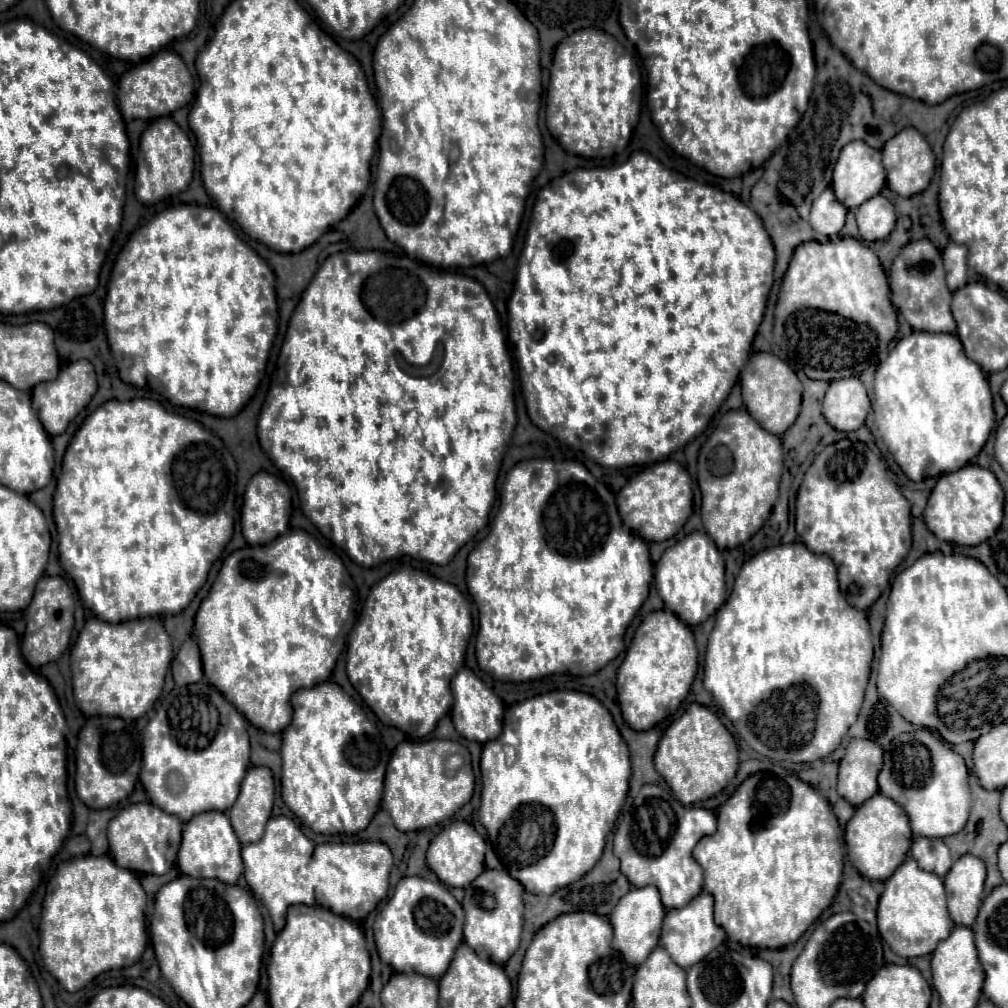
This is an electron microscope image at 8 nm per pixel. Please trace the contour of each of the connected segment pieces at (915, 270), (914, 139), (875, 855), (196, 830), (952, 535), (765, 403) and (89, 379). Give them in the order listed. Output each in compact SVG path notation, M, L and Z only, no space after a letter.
M928 239L910 241L898 253L890 267L890 291L892 305L904 315L904 319L916 331L932 331L932 333L956 333L956 323L950 313L952 293L944 281L942 257L936 245Z
M906 127L900 133L896 133L886 145L882 147L882 163L886 169L886 181L888 187L898 193L900 197L912 197L920 191L924 191L934 175L934 153L930 145L926 143L924 135L916 131L914 127Z
M876 793L874 797L870 797L870 801L864 801L856 807L856 813L846 823L844 839L848 859L860 871L860 875L874 881L884 881L906 859L912 841L912 831L904 809L890 797Z
M204 811L194 815L188 823L184 823L176 863L178 869L188 877L208 877L226 883L236 883L242 873L242 857L240 841L228 821L228 815L222 811Z
M966 465L958 471L944 473L924 509L924 523L928 531L932 531L938 539L958 543L958 545L980 545L982 541L990 539L1002 521L1004 513L1004 491L996 479L996 475L980 465Z
M752 353L746 367L740 373L742 399L750 415L770 433L782 435L798 417L802 401L802 383L796 373L772 353Z
M80 359L80 361L74 361L66 367L62 367L62 371L58 373L58 377L54 381L36 385L32 389L32 407L34 407L36 415L40 417L44 429L50 435L60 435L66 431L68 423L88 405L88 401L92 399L96 389L98 389L98 385L96 385L96 373L94 373L92 363L86 359Z

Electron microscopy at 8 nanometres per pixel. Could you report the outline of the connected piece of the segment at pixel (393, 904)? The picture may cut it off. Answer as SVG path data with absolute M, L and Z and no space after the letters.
M404 877L398 881L394 895L382 905L372 925L380 959L398 973L422 973L440 979L454 957L454 949L462 943L464 909L440 883L422 877Z

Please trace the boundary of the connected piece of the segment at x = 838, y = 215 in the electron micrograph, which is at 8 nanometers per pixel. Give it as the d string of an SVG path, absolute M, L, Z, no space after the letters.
M828 187L820 197L814 199L810 211L810 227L822 235L836 235L844 227L846 207L834 197L832 189Z

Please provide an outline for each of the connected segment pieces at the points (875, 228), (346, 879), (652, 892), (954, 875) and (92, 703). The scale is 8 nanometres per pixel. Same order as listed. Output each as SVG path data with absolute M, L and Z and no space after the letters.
M876 195L856 209L856 223L864 241L886 239L896 225L894 207L886 197Z
M356 841L356 843L322 843L316 845L308 881L316 891L316 903L350 917L352 921L364 919L388 893L388 877L392 867L392 853L386 843L380 841Z
M652 885L640 887L640 889L630 889L610 913L610 923L614 929L612 949L620 951L630 965L640 965L642 961L646 961L650 951L658 945L662 917L664 917L664 907L662 907L658 889L654 889Z
M962 855L944 877L948 895L948 911L956 925L970 927L978 915L978 905L984 891L986 867L974 855Z
M96 617L88 619L70 655L76 705L84 715L102 713L134 721L158 699L170 661L172 643L158 617L140 617L116 625Z

